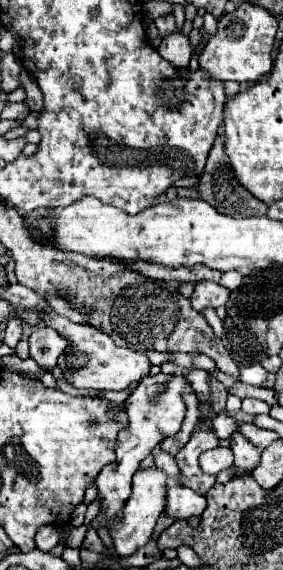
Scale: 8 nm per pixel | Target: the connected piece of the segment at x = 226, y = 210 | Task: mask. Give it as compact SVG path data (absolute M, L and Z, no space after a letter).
M223 134L217 136L217 142L207 158L207 166L199 176L199 190L203 200L207 200L217 212L245 218L245 216L265 216L267 206L249 194L235 178L229 160L223 152Z

